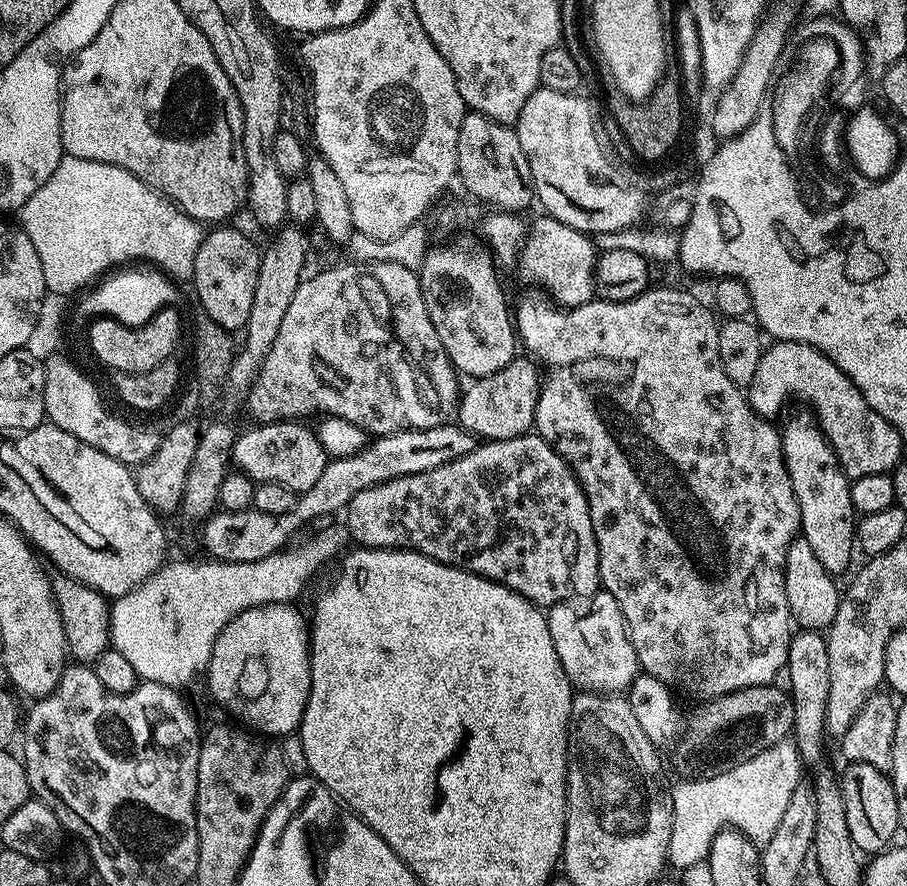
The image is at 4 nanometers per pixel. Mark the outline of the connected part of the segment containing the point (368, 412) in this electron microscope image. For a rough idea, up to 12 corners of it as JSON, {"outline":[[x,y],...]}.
{"outline":[[415,271],[301,279],[253,421],[373,437],[453,419],[461,377]]}

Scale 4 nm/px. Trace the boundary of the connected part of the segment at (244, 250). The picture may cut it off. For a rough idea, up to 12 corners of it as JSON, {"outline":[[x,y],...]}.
{"outline":[[216,226],[194,258],[199,307],[243,329],[261,249]]}

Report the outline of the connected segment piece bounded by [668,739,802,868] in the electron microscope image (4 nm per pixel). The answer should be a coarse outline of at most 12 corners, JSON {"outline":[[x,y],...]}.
{"outline":[[786,739],[671,789],[668,864],[735,829],[764,849],[802,783]]}

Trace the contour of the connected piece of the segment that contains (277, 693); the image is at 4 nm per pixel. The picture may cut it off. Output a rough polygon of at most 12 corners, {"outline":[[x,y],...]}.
{"outline":[[259,604],[218,634],[213,698],[268,738],[293,735],[310,628]]}

